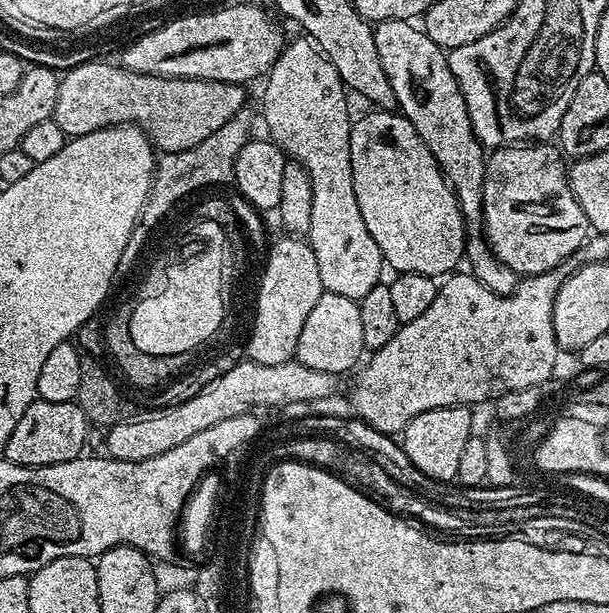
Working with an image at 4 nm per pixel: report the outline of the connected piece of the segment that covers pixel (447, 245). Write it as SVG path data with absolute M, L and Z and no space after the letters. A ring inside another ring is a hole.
M373 108L349 127L351 140L351 176L355 184L355 200L363 212L363 224L371 232L371 240L379 244L384 265L397 274L432 274L445 276L456 271L465 257L467 225L461 215L452 188L441 172L435 156L420 138L410 120L400 112Z

